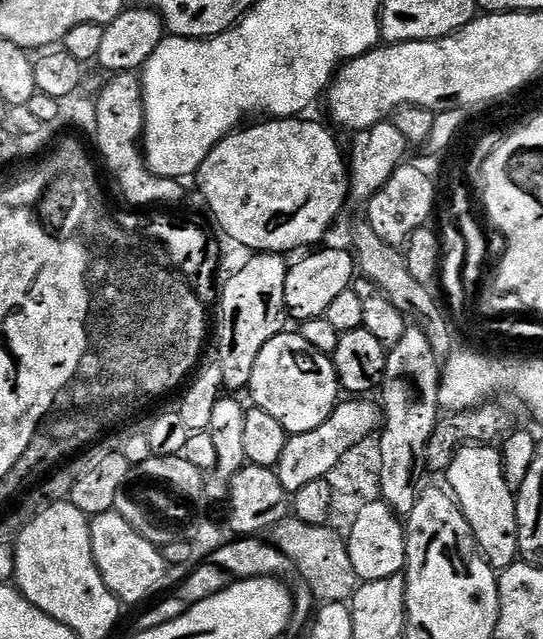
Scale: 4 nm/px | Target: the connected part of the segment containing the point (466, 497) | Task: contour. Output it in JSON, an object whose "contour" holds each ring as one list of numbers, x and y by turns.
{"contour":[[473,443,461,447,455,453,444,473,447,480,448,491,457,504,458,509,464,514,468,526,474,535,474,542,478,545,483,557,490,563,491,568,501,570,512,566,518,559,518,501,515,493,508,490,504,482,502,469,502,454,497,447,487,446,485,443]]}

